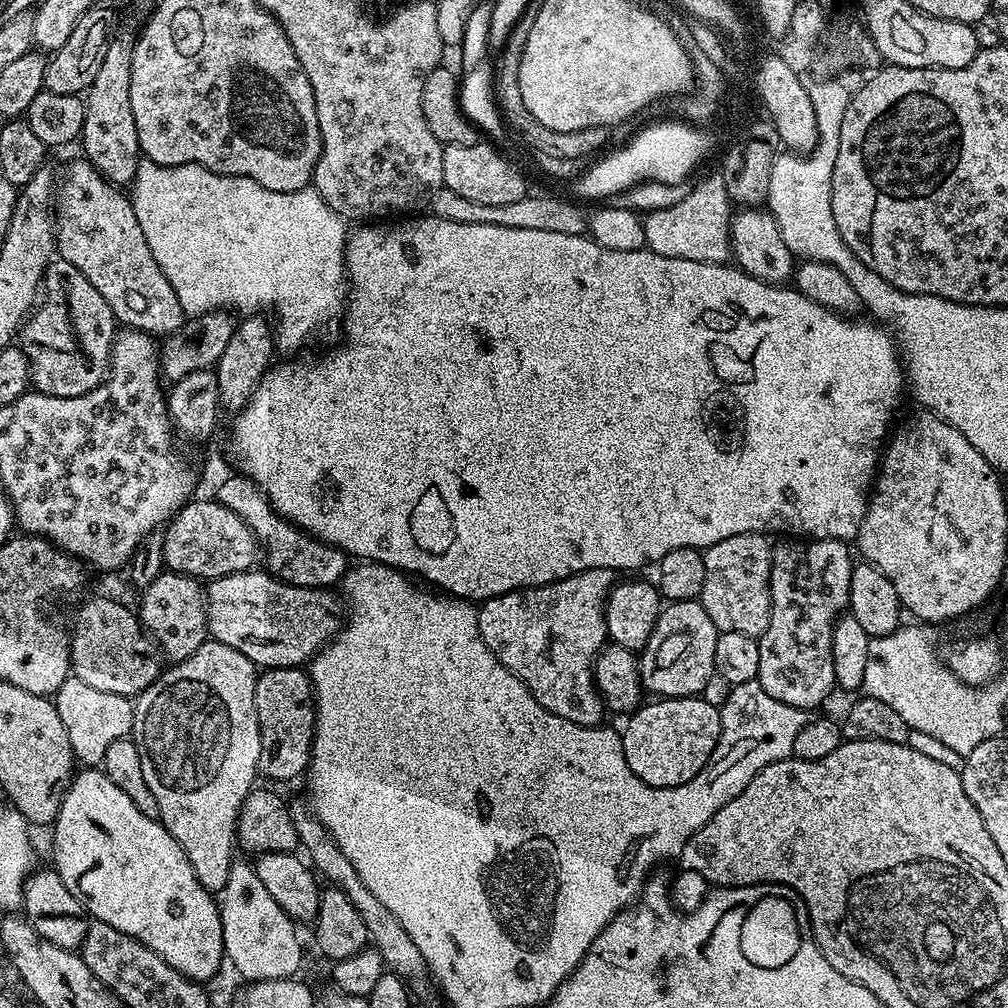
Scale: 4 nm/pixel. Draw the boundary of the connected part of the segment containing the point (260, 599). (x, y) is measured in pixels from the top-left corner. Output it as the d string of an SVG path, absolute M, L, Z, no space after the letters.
M249 570L247 572L235 572L234 574L226 574L217 580L207 581L204 588L204 613L208 619L208 636L211 639L222 642L226 646L234 646L234 650L238 650L238 654L246 654L246 658L250 658L250 662L255 664L257 669L267 670L269 668L298 668L307 665L312 657L328 643L329 639L336 635L342 627L342 616L340 620L340 604L341 601L331 595L328 590L321 590L319 588L303 588L302 586L294 586L279 580L277 576L271 576L266 570Z

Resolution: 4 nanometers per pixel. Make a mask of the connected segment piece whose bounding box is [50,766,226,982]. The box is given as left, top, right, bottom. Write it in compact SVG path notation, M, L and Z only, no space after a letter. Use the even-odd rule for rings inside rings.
M96 766L77 771L64 793L64 801L55 824L51 825L52 860L54 870L66 882L66 890L78 898L85 913L92 920L106 922L130 938L138 938L154 954L161 956L187 980L208 982L225 963L222 918L217 897L198 882L188 861L188 855L165 830L159 819L142 814L130 797L118 790L114 782Z

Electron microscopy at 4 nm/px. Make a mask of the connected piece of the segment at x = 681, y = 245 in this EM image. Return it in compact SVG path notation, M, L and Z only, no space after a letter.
M718 172L691 187L689 195L670 208L647 213L643 219L644 240L648 250L663 257L723 264L731 259L731 218L734 212L725 180Z

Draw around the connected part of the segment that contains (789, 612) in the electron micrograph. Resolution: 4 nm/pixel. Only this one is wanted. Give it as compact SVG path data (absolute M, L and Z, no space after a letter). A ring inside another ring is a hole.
M785 540L785 544L777 543L772 550L772 609L770 622L758 638L758 679L770 698L778 698L786 706L813 710L836 688L832 631L848 608L853 549L842 540Z

